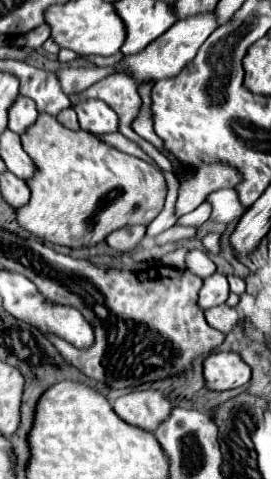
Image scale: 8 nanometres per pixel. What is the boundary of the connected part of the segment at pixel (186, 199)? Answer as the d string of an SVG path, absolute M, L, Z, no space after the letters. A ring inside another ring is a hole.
M213 161L209 165L199 165L197 173L191 181L181 183L179 199L177 199L177 215L185 215L195 211L209 193L235 187L241 183L241 175L231 165L223 165L223 161Z

